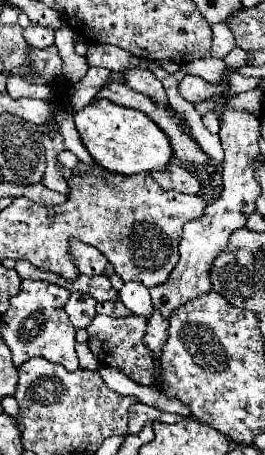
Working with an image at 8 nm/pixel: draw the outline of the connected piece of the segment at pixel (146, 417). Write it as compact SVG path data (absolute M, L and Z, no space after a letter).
M134 403L128 411L130 415L130 421L128 421L128 433L138 433L144 429L144 425L148 421L166 421L166 423L176 423L184 417L180 415L172 415L172 413L164 413L160 409L154 409L154 407L148 407L144 403Z

